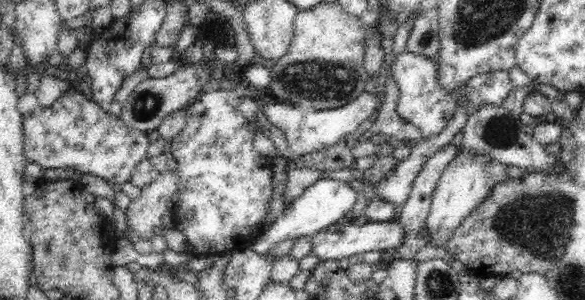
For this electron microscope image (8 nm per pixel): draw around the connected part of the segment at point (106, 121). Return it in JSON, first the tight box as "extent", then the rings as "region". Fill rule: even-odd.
{"extent":[23,87,150,184],"region":[[[71,87],[67,89],[51,107],[39,107],[23,117],[23,153],[25,159],[32,163],[36,161],[42,169],[57,169],[58,167],[73,167],[81,174],[91,174],[107,181],[109,184],[120,184],[129,182],[131,173],[139,162],[147,157],[150,144],[149,136],[145,132],[131,129],[125,122],[108,110],[108,106],[101,105],[93,99],[87,99],[85,94]]]}

